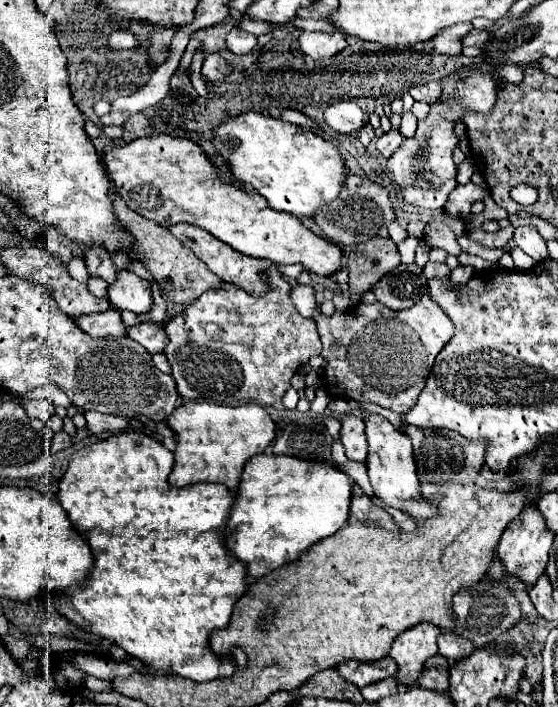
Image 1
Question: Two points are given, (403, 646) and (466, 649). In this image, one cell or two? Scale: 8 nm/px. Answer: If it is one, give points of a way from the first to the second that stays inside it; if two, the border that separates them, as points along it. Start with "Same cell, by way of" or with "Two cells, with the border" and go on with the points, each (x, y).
Two cells, with the border (438, 653), (437, 638), (442, 634), (442, 631)

